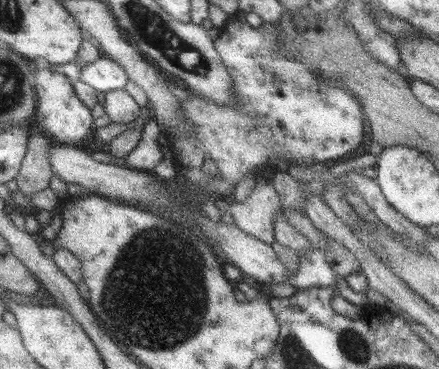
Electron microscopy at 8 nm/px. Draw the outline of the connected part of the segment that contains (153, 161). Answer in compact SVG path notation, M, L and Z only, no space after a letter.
M155 119L147 120L144 126L142 139L137 148L127 154L121 162L129 169L153 171L153 167L166 157L161 152L161 144L159 143L159 137L163 134L163 130Z

